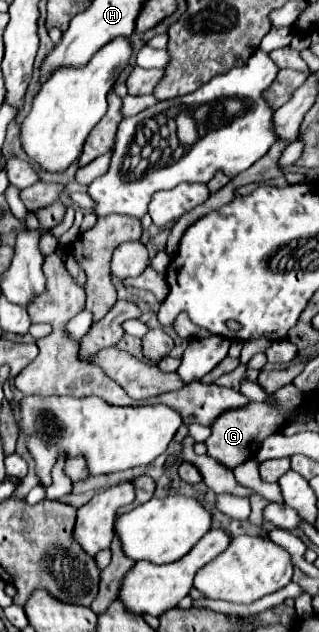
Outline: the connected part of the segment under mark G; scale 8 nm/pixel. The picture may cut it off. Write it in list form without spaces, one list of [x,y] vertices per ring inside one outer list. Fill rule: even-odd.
[[[289,384],[279,389],[272,395],[272,401],[264,401],[264,403],[252,403],[244,409],[236,409],[236,411],[226,411],[224,415],[220,415],[216,419],[216,423],[212,423],[212,435],[206,439],[206,447],[208,447],[208,455],[212,459],[216,459],[218,463],[222,463],[228,469],[238,467],[244,461],[250,461],[256,457],[256,451],[260,449],[262,441],[272,435],[278,427],[284,425],[286,415],[293,408],[299,406],[302,402],[301,392],[294,384]]]

